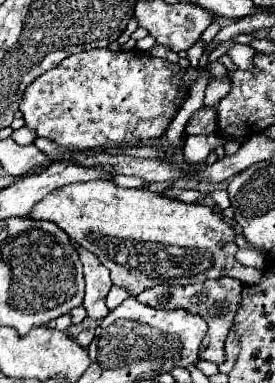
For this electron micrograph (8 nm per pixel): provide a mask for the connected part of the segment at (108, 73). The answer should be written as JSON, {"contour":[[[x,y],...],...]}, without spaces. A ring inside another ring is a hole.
{"contour":[[[100,48],[74,54],[26,88],[20,100],[20,112],[24,114],[26,128],[60,146],[76,150],[158,138],[164,136],[168,124],[176,116],[182,94],[186,94],[190,84],[200,76],[198,70],[188,68],[184,90],[180,90],[170,82],[178,70],[178,64],[152,58],[140,50],[112,52]]]}

